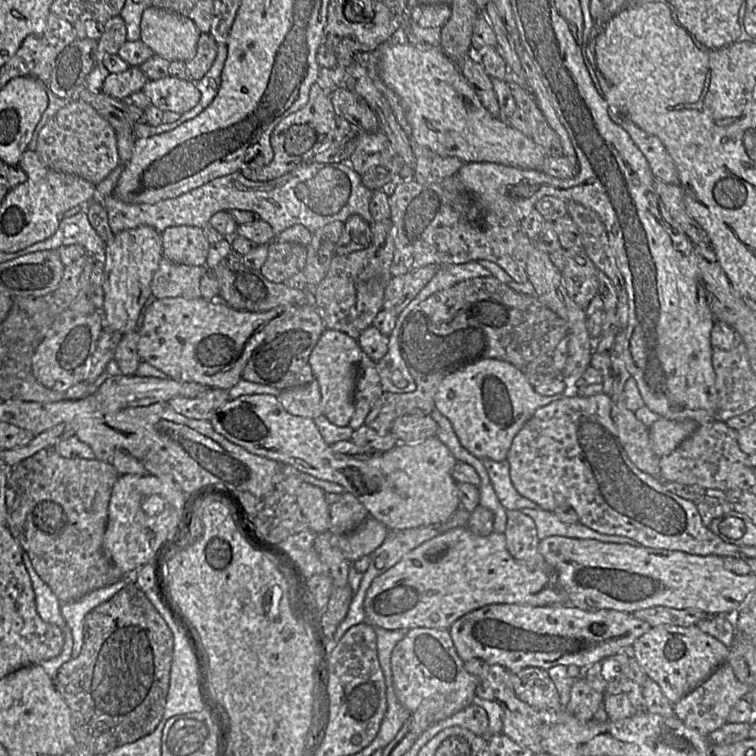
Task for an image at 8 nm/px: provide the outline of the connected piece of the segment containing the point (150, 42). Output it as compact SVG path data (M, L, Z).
M152 6L144 10L140 28L140 40L169 61L192 59L202 34L190 18Z

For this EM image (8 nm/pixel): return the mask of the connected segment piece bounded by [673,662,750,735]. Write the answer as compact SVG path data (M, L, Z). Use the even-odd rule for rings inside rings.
M726 662L719 666L700 686L674 703L673 712L687 727L708 735L727 722L731 708L738 700L745 698L749 690L744 683L738 680L733 668Z

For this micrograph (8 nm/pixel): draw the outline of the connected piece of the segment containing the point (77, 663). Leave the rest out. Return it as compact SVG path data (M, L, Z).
M134 582L85 616L80 654L64 663L53 679L70 709L78 747L105 754L157 728L165 711L173 650L172 631Z

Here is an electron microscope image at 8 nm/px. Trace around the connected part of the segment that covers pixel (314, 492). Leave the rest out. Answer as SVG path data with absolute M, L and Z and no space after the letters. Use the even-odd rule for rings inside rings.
M302 482L297 490L297 503L305 517L309 530L316 534L329 532L330 508L321 488Z

